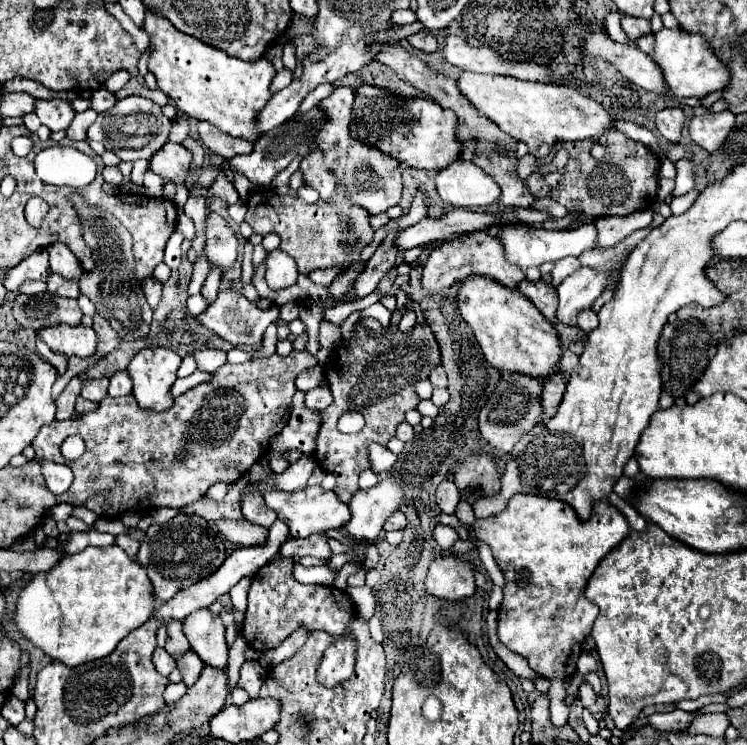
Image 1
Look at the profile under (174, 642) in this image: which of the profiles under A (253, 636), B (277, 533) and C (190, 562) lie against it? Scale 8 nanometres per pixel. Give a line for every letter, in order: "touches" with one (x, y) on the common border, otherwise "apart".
A: apart
B: touches (175, 619)
C: apart

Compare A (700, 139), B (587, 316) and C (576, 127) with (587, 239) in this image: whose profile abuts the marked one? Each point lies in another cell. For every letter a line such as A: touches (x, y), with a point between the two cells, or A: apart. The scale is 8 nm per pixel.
A: apart
B: apart
C: apart

